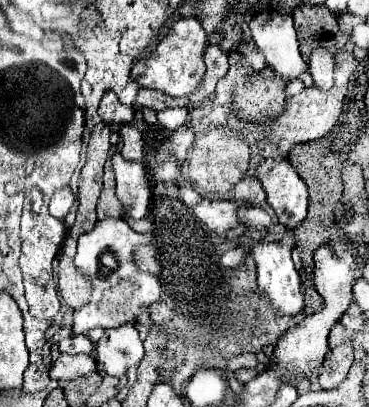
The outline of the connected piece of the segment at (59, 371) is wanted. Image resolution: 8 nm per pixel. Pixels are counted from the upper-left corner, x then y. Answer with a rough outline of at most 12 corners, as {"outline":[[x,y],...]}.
{"outline":[[62,353],[50,379],[70,381],[96,371],[90,355]]}

